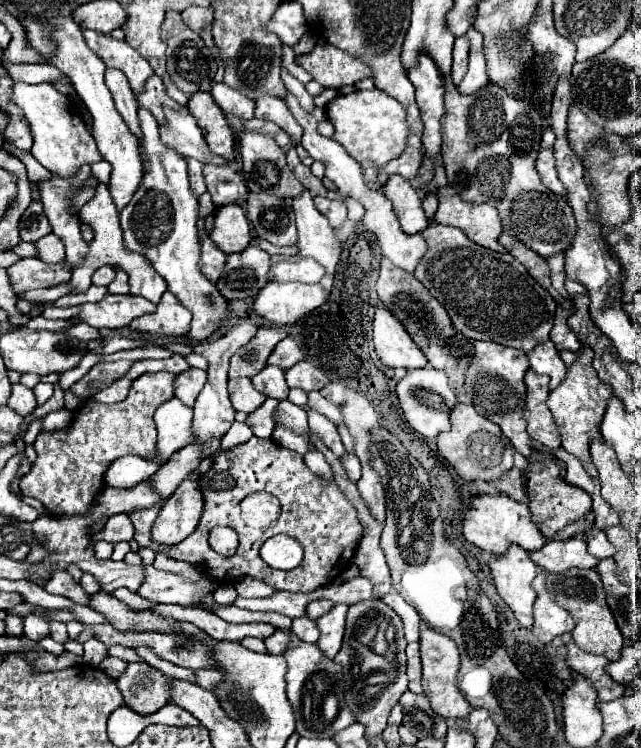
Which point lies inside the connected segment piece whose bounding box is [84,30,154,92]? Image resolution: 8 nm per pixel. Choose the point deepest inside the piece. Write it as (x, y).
(115, 54)

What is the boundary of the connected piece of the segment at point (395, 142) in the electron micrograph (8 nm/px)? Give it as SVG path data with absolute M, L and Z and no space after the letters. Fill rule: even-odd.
M354 90L350 94L336 96L326 106L326 116L334 126L334 140L344 146L344 150L364 168L364 182L378 190L376 174L390 160L398 158L406 148L408 126L406 126L406 110L392 96L382 90Z

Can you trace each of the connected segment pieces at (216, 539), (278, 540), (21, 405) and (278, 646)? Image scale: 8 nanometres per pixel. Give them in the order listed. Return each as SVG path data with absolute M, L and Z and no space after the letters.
M216 528L210 534L210 546L224 556L232 556L238 548L238 536L232 528Z
M280 534L264 542L264 546L260 548L260 556L272 568L292 570L302 562L302 546L298 544L298 540Z
M14 384L12 386L12 396L8 400L8 406L12 410L16 410L20 416L30 416L36 410L38 402L36 402L34 392L30 388L26 388L22 384Z
M276 630L272 636L264 640L264 644L268 646L268 654L282 654L288 646L288 634L284 634L282 630Z

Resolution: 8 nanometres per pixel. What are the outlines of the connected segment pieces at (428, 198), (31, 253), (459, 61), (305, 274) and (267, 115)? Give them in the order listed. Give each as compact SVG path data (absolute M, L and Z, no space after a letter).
M426 192L426 194L422 196L422 208L424 208L428 220L434 222L432 218L434 218L434 212L436 212L436 208L438 208L438 198L436 198L434 192Z
M20 242L14 252L20 256L20 258L38 258L38 250L34 244L28 244L28 242Z
M464 36L456 38L454 44L454 64L452 64L452 80L454 84L460 84L460 80L464 78L468 66L468 40Z
M272 256L268 282L304 282L316 284L324 276L324 268L312 258L300 256Z
M262 96L256 100L256 118L264 118L264 120L272 120L274 124L280 124L280 128L284 128L284 132L288 132L292 136L292 146L300 144L300 124L294 120L292 112L288 112L288 106L274 98L274 96Z

